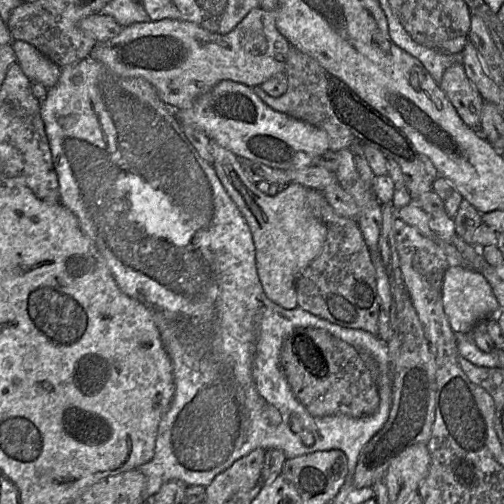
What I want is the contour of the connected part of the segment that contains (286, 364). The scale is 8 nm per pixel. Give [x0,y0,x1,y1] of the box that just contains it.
[280,329,379,419]

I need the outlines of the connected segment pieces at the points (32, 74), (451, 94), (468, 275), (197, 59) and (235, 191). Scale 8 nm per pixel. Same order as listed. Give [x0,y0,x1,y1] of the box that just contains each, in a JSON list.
[[10,40,61,89],[440,62,484,130],[442,265,501,334],[89,7,290,110],[211,139,327,309]]

